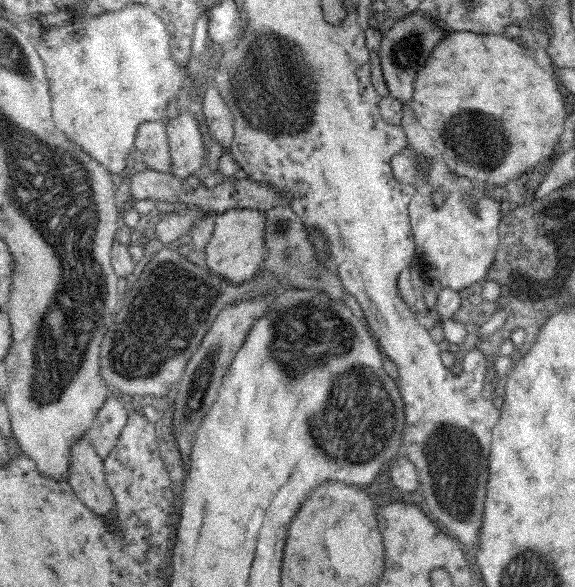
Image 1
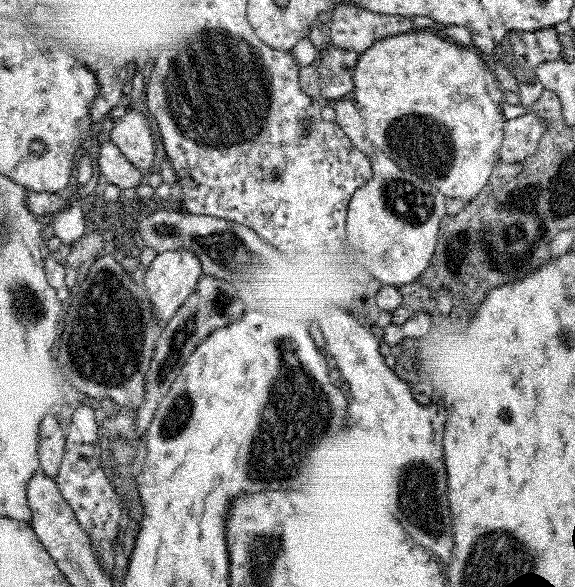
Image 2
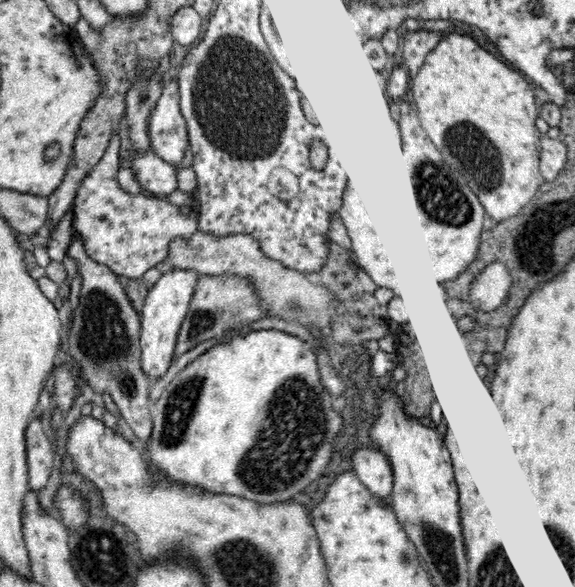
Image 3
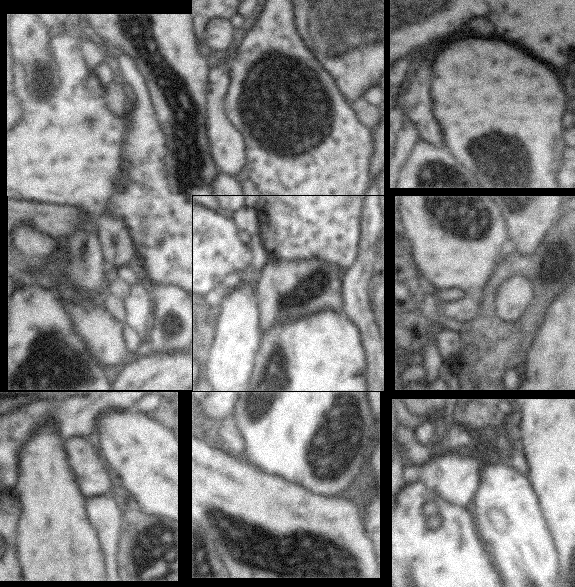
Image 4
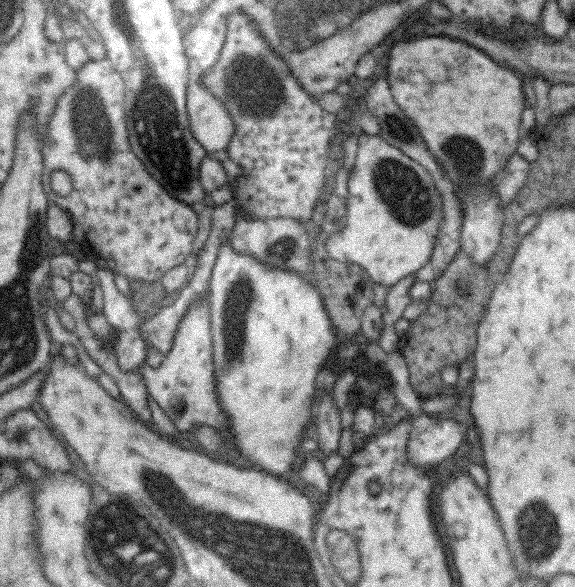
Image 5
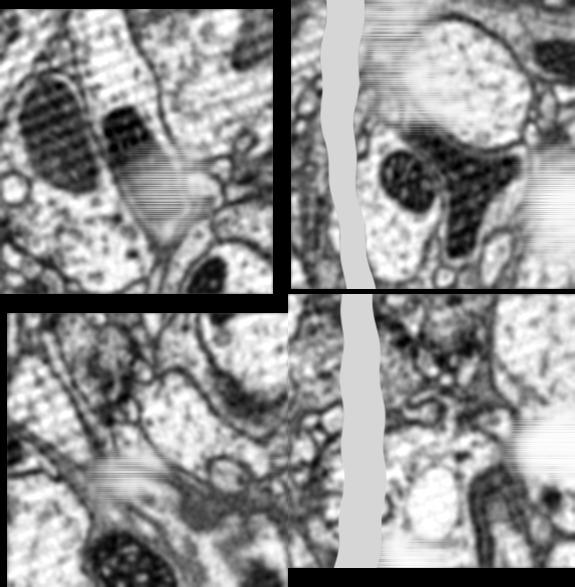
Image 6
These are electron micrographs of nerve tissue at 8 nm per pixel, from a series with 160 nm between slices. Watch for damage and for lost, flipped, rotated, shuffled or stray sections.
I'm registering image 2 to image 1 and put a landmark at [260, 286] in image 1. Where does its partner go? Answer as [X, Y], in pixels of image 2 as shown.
[206, 294]

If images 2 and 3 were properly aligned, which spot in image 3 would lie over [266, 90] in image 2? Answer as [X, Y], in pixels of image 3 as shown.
[280, 108]

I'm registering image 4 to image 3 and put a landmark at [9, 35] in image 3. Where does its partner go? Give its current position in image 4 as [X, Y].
[47, 78]

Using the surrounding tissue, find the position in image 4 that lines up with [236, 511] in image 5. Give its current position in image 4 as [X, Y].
[282, 522]

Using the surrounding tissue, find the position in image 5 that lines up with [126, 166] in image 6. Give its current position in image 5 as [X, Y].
[160, 157]

